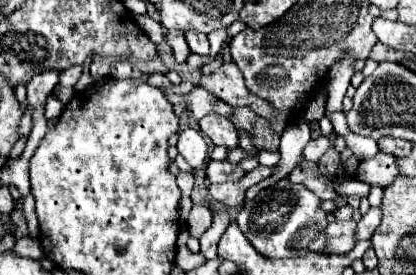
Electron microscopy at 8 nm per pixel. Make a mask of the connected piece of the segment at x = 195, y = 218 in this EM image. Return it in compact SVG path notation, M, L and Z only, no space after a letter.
M193 206L187 226L189 226L191 236L199 238L211 226L211 210L207 206Z

